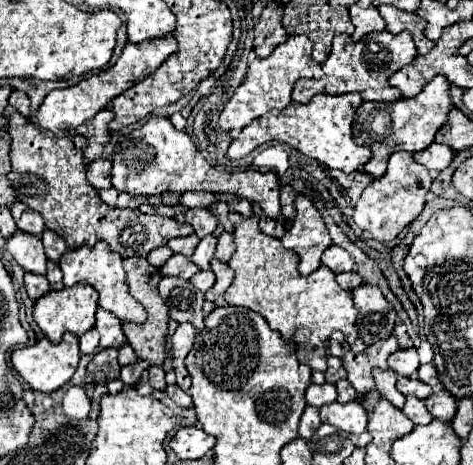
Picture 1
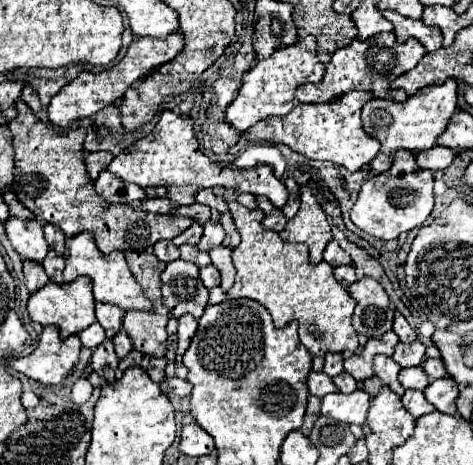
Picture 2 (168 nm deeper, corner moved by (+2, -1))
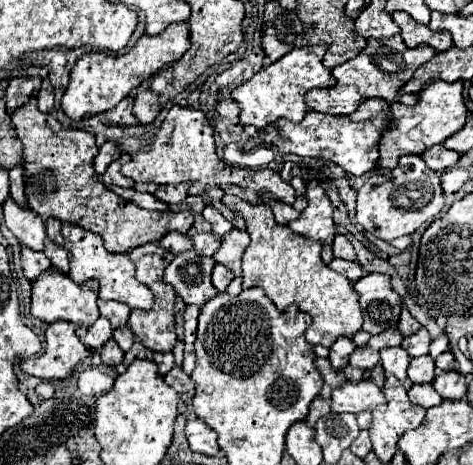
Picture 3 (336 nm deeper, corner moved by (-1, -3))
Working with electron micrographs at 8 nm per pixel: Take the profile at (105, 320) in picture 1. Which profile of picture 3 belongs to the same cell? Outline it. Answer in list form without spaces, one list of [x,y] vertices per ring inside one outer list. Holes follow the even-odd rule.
[[[100,299],[98,307],[100,307],[100,315],[110,321],[112,329],[124,327],[128,323],[128,315],[130,315],[130,307],[128,305],[122,305],[118,301],[102,301]]]

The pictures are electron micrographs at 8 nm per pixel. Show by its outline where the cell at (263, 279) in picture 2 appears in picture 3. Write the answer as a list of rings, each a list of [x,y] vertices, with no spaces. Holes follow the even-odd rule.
[[[224,195],[222,203],[242,215],[250,235],[250,245],[242,255],[242,289],[260,287],[280,311],[296,305],[302,313],[308,313],[312,317],[312,325],[306,329],[306,341],[310,345],[330,347],[336,339],[352,339],[360,331],[364,319],[358,293],[344,275],[332,271],[320,259],[322,245],[318,241],[306,241],[286,225],[278,225],[270,207],[264,203],[250,205],[236,195]]]

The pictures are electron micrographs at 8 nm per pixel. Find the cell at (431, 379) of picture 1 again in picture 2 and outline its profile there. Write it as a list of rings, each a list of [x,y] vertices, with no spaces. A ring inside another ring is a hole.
[[[433,357],[433,359],[425,359],[425,363],[421,365],[425,369],[425,373],[429,375],[429,381],[437,379],[437,377],[447,377],[447,371],[443,367],[443,359],[441,357]]]

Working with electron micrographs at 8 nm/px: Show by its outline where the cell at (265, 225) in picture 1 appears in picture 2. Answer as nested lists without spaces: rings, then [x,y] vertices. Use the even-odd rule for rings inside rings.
[[[257,197],[257,205],[259,205],[259,209],[265,211],[263,227],[279,233],[285,227],[285,223],[287,223],[287,217],[283,215],[283,211],[277,209],[277,207],[273,207],[273,203],[269,199],[265,199],[265,197]]]

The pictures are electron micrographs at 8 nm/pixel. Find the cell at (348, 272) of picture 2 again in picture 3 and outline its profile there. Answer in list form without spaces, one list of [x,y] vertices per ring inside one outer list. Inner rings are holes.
[[[334,259],[330,263],[330,267],[338,273],[342,273],[344,277],[348,277],[352,283],[356,283],[362,277],[362,267],[356,261],[342,261],[342,259]]]

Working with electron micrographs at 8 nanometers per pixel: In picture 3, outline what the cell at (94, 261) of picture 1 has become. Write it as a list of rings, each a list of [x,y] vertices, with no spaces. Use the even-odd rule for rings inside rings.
[[[64,225],[62,235],[66,239],[64,245],[68,247],[68,259],[70,259],[70,271],[68,277],[74,283],[84,283],[86,279],[98,279],[100,281],[100,299],[114,299],[120,303],[126,303],[130,309],[152,309],[154,297],[152,291],[138,283],[134,277],[134,263],[128,259],[128,255],[116,255],[108,253],[104,249],[102,237],[94,235],[92,231],[84,231],[78,225]]]

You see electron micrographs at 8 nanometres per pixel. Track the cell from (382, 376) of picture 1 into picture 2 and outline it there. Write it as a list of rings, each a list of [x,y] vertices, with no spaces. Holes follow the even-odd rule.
[[[377,355],[375,357],[375,375],[385,383],[385,385],[389,385],[397,395],[403,395],[405,393],[405,389],[403,389],[403,385],[399,383],[399,379],[397,379],[397,373],[401,371],[401,367],[391,359],[391,357],[387,357],[387,355]]]

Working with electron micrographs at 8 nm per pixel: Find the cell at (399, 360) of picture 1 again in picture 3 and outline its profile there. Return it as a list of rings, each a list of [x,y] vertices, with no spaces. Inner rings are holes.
[[[422,327],[422,331],[418,331],[418,333],[410,335],[410,337],[404,337],[404,341],[402,341],[400,347],[410,355],[410,359],[416,359],[416,357],[428,355],[430,335],[428,335],[428,331]]]

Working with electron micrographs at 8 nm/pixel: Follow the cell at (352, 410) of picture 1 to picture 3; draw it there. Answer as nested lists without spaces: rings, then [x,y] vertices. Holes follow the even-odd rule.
[[[360,381],[358,385],[344,383],[342,387],[332,391],[332,413],[354,413],[354,415],[358,415],[362,411],[374,411],[380,403],[384,403],[384,393],[372,381]]]

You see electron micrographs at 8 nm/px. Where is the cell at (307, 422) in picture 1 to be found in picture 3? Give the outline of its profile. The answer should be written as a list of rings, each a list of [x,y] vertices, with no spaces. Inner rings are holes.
[[[318,395],[318,397],[312,401],[312,405],[310,405],[310,413],[308,413],[308,417],[306,417],[308,427],[314,427],[316,421],[318,421],[320,417],[324,417],[328,411],[330,411],[330,399],[324,399],[324,397]]]

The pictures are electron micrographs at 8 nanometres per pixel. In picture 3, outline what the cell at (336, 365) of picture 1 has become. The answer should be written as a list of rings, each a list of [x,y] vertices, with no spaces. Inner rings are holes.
[[[340,337],[332,347],[330,347],[330,363],[332,363],[332,369],[334,371],[342,371],[346,365],[348,365],[348,357],[352,355],[352,351],[356,349],[354,341],[352,339],[346,339],[346,337]]]

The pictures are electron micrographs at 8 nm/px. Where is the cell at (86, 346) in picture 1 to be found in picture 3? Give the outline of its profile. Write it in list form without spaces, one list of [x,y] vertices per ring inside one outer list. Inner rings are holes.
[[[100,317],[100,319],[88,329],[88,333],[86,333],[86,337],[84,337],[84,345],[90,347],[90,349],[100,349],[110,337],[112,337],[112,327],[110,327],[108,319]]]

